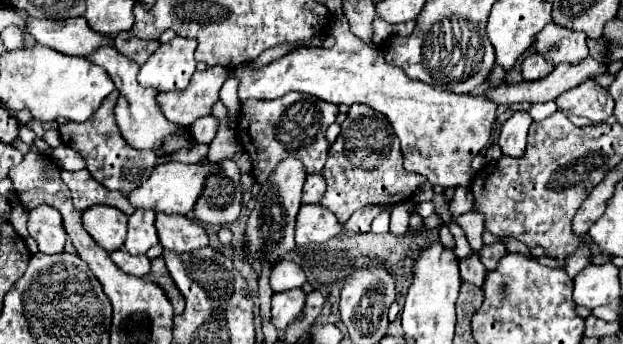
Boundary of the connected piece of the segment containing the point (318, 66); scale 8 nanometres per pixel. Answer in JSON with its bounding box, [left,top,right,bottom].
[232,16,496,186]

